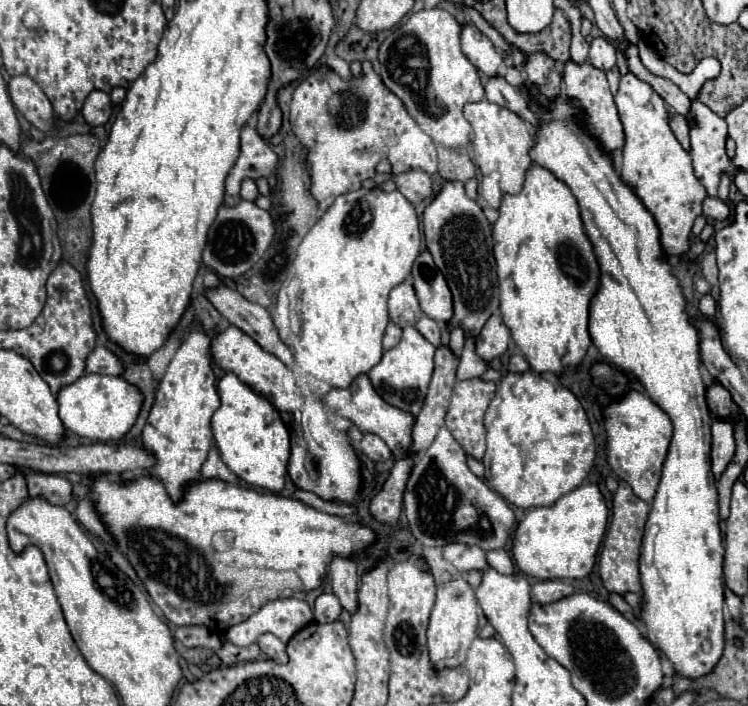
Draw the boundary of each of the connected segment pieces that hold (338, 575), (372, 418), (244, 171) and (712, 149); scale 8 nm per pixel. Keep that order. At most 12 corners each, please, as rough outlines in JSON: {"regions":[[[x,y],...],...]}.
{"regions":[[[333,558],[333,594],[349,614],[359,608],[355,562]],[[367,376],[333,388],[329,410],[383,438],[395,460],[415,456],[415,416],[387,404]],[[253,126],[225,180],[225,204],[239,202],[243,178],[269,176],[277,154]],[[691,102],[691,158],[695,176],[713,190],[725,152],[727,122]]]}

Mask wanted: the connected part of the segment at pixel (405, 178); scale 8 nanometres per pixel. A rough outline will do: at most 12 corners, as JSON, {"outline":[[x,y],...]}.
{"outline":[[423,170],[397,174],[397,190],[417,204],[431,196],[431,178]]}

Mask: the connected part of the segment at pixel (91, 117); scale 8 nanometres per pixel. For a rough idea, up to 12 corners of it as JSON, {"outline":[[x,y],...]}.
{"outline":[[101,90],[87,96],[81,114],[91,126],[111,116],[111,98]]}

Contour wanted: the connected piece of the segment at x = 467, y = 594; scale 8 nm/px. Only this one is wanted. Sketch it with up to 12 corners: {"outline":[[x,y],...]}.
{"outline":[[443,574],[427,628],[435,670],[465,662],[477,638],[475,590]]}

